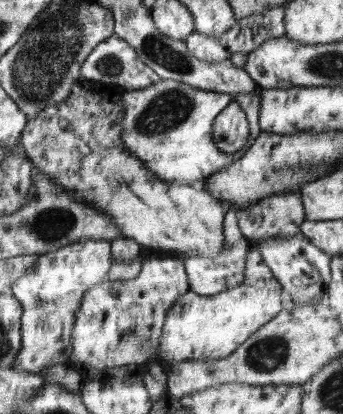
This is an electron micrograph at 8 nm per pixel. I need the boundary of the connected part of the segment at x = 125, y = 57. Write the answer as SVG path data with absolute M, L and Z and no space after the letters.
M116 35L94 47L85 62L80 65L79 74L84 81L118 85L123 92L141 90L161 80L161 77L137 56L134 48L129 47L129 43Z

